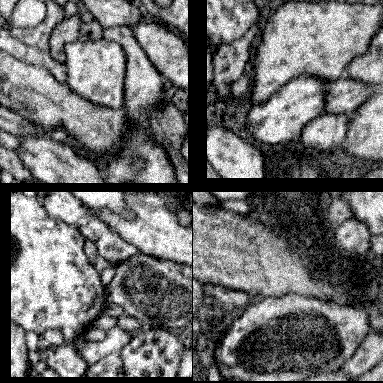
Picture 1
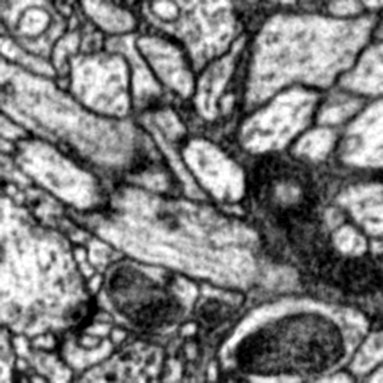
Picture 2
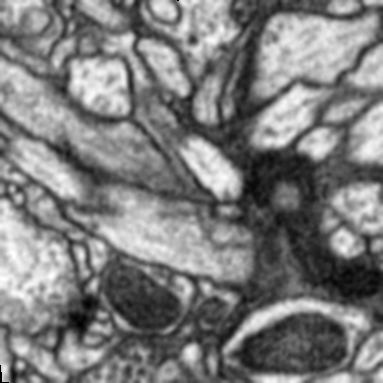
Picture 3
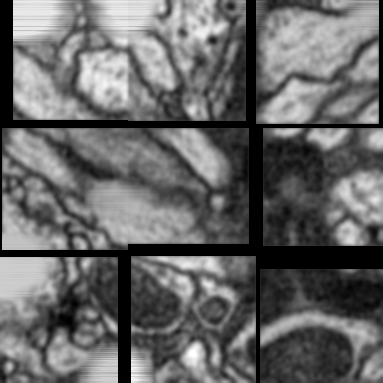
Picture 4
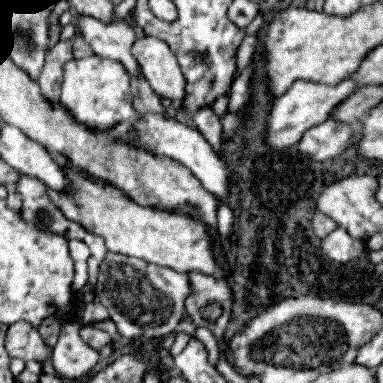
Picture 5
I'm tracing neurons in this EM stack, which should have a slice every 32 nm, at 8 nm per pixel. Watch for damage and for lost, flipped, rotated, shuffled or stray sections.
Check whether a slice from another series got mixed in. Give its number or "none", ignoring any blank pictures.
none

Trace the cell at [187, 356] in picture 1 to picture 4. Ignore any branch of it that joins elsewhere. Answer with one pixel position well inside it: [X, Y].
[167, 373]

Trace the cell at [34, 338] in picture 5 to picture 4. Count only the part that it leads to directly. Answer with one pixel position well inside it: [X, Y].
[11, 345]

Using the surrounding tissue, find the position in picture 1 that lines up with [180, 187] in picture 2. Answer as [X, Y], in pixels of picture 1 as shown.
[176, 178]

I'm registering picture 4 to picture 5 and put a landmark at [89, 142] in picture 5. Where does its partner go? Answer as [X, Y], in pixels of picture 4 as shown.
[90, 136]

